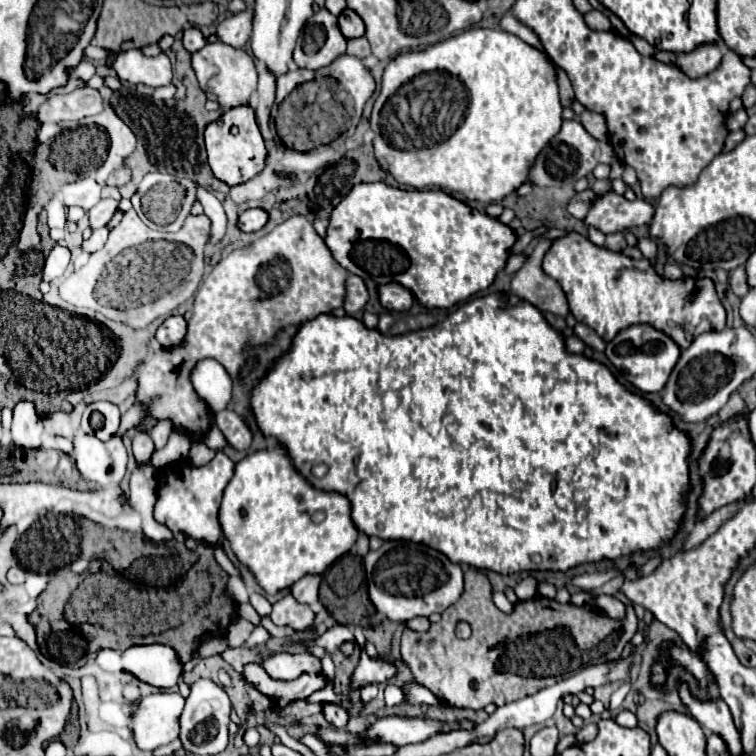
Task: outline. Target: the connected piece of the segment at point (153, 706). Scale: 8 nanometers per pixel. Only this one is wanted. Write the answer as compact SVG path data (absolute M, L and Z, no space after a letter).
M163 691L139 699L131 713L131 731L135 745L143 751L153 751L179 737L179 715L185 699L181 693Z

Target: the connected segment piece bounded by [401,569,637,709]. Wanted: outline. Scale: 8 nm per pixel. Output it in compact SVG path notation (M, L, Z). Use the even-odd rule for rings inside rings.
M479 569L465 571L463 595L443 611L443 619L433 623L427 633L405 629L401 637L403 663L411 669L415 681L437 695L439 701L443 699L445 705L459 709L483 709L489 703L503 705L533 695L585 667L615 661L621 655L623 645L637 631L633 607L627 607L625 619L611 619L587 603L577 607L573 603L563 605L547 597L533 597L519 601L507 615L493 605L491 597L483 589L483 575L479 573ZM457 621L469 621L473 629L469 639L455 637L453 627Z

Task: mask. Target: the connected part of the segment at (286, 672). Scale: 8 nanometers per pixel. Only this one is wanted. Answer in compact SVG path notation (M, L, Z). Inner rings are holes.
M301 651L301 653L273 653L263 659L263 669L273 677L273 679L283 679L291 681L303 673L321 673L321 659Z

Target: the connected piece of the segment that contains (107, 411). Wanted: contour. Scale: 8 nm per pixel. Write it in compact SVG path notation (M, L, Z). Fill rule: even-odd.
M99 401L99 403L91 403L87 413L89 411L99 411L105 417L105 425L99 431L91 431L91 435L95 435L99 441L109 441L119 429L119 407L107 401Z

